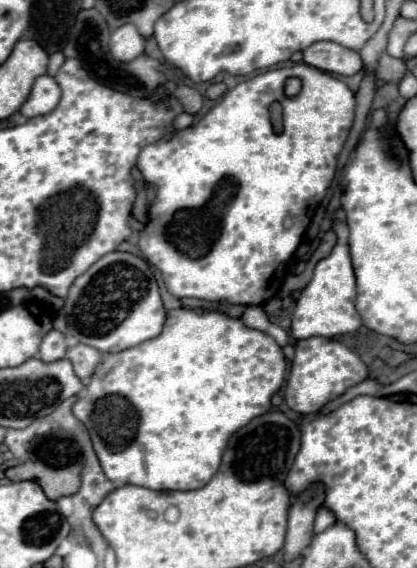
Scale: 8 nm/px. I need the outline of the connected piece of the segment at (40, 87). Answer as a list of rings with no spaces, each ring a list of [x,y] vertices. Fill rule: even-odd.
[[[42,75],[34,81],[32,93],[30,93],[28,101],[22,105],[20,113],[28,119],[52,113],[60,101],[60,97],[62,97],[62,91],[60,91],[60,85],[56,83],[56,79],[50,75]]]

